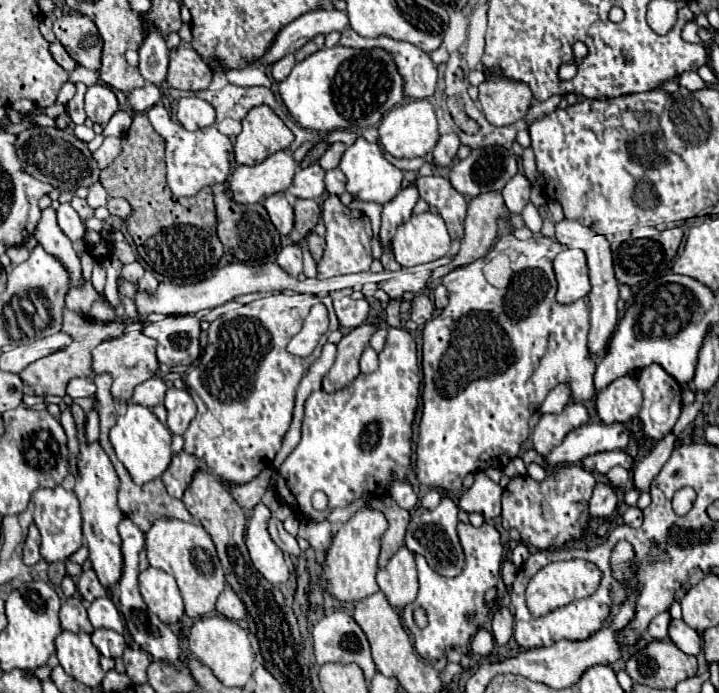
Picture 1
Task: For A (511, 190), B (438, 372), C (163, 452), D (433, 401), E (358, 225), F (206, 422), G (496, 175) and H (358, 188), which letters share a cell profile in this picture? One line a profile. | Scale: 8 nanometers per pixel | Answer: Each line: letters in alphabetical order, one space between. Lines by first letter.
A
B D
C
E
F
G
H

